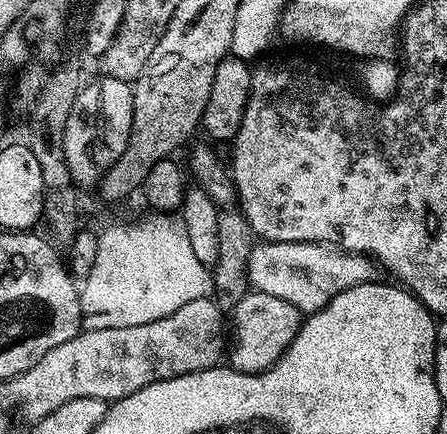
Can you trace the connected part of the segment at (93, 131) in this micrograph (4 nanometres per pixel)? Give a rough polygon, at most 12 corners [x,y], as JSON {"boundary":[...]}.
{"boundary":[[101,75],[66,118],[72,183],[99,185],[126,150],[133,85]]}

